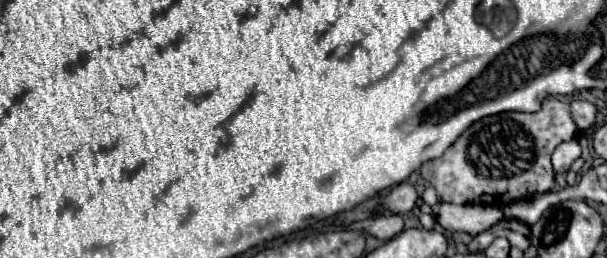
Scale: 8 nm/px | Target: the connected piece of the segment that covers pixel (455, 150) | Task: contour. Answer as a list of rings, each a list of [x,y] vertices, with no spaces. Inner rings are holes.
[[[545,97],[543,107],[537,113],[497,113],[473,123],[441,157],[427,161],[421,167],[421,175],[435,187],[441,201],[447,203],[481,203],[505,207],[513,201],[533,199],[541,193],[551,191],[555,185],[555,173],[551,167],[551,153],[563,141],[571,141],[577,135],[577,125],[571,119],[569,103],[557,97]]]

